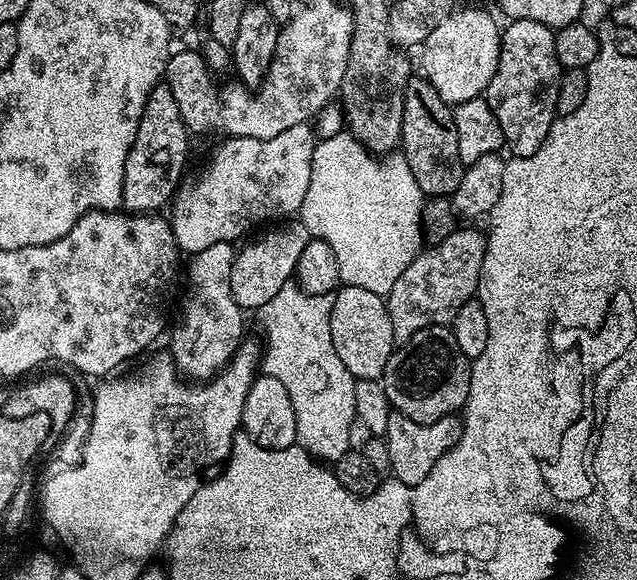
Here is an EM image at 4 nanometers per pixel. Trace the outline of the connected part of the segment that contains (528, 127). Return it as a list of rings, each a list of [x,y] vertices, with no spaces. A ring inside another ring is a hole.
[[[510,19],[506,24],[501,34],[498,65],[483,99],[491,106],[495,118],[499,118],[504,147],[510,148],[513,156],[530,156],[543,146],[558,117],[557,95],[563,69],[556,57],[554,29],[531,20]]]

